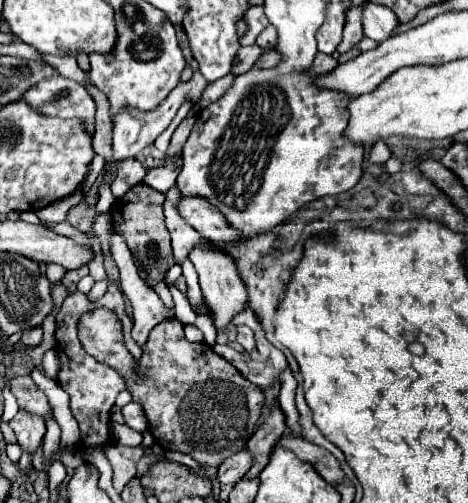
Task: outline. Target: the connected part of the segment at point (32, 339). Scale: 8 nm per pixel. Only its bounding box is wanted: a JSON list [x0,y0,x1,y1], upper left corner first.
[20,328,42,346]

